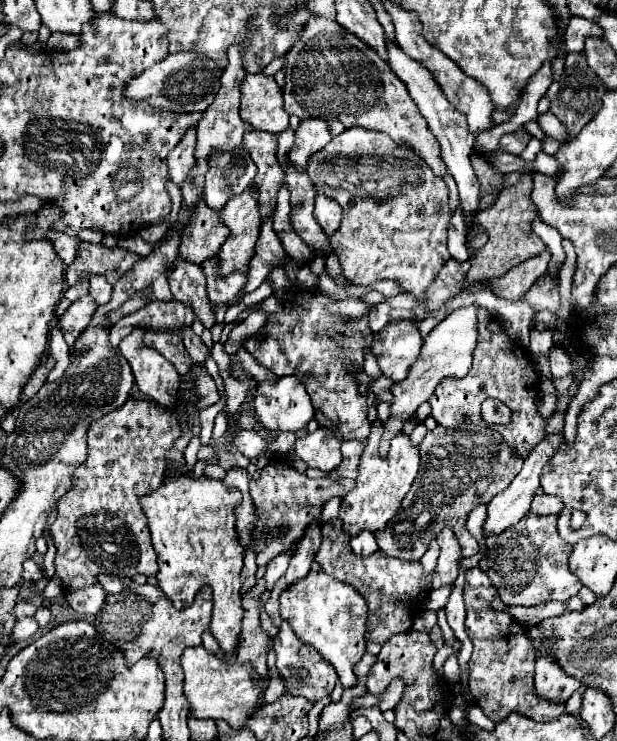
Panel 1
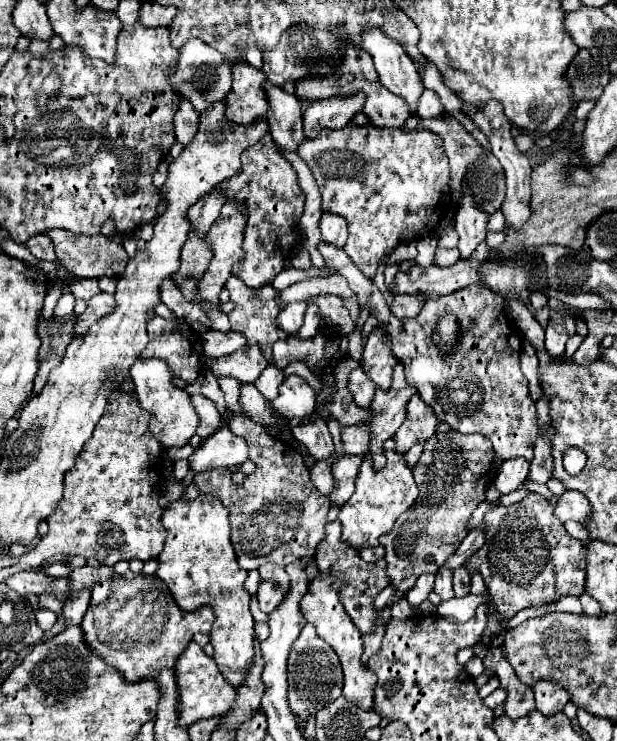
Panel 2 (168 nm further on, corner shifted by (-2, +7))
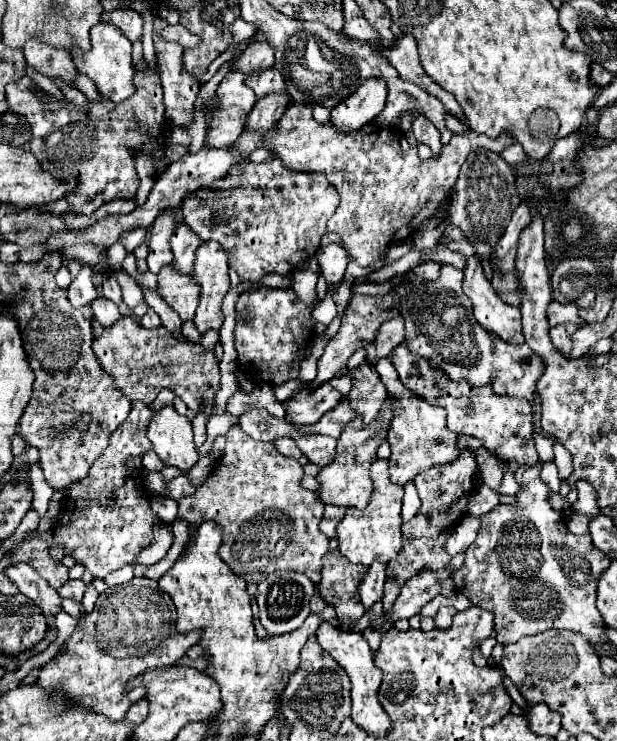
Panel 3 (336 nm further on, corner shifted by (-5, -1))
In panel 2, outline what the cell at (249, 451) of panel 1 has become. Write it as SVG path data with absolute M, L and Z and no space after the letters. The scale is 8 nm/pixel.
M222 425L214 435L204 439L194 455L190 455L190 467L198 471L216 469L216 467L236 467L248 459L248 445L238 435L228 431L228 425Z

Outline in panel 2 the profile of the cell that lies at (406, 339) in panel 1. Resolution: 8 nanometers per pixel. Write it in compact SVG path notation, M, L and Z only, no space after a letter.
M374 329L368 335L364 347L362 369L368 371L368 375L380 389L388 389L392 383L392 371L396 363L398 359L392 357L392 351L388 351L388 343L384 343L384 333L380 329Z

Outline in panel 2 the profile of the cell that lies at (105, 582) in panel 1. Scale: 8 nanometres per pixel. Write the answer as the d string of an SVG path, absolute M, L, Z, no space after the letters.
M100 565L100 567L78 567L70 573L70 587L72 589L86 589L86 587L94 587L100 581L108 581L114 575L114 569L108 565Z

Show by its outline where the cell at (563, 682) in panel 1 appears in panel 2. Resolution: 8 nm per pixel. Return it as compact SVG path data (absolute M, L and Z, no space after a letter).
M540 681L536 683L534 695L536 695L536 709L544 715L554 715L560 713L564 709L564 705L570 701L568 699L568 691L564 691L564 687L556 687L556 683L548 683L548 681Z

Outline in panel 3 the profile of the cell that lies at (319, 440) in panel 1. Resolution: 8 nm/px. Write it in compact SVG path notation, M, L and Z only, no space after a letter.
M307 435L297 439L297 447L301 453L309 459L309 463L315 463L317 467L325 467L335 459L335 445L337 441L327 435Z

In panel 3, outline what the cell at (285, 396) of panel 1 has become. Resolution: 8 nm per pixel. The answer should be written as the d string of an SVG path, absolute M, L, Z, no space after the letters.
M325 383L323 387L311 393L303 389L301 393L295 395L293 401L285 403L285 411L287 411L285 419L297 425L313 425L327 411L331 411L331 407L337 407L339 399L343 399L343 395L337 389L333 389L329 383Z

